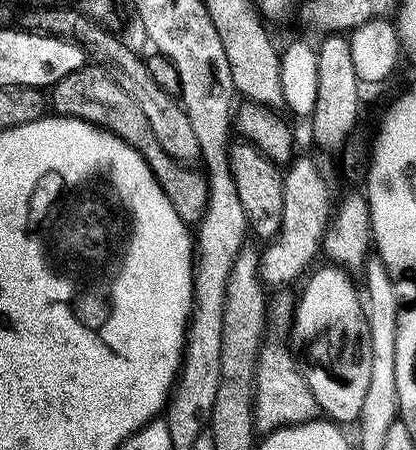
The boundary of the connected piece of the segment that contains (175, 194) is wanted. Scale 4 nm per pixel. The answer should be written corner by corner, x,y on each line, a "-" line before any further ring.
87,64
80,67
76,72
64,76
49,91
48,102
55,115
63,118
79,118
85,122
90,122
93,126
98,126
101,130
110,130
120,140
124,140
132,148
140,152
156,176
160,188
168,196
172,208
176,208
176,216
188,224
197,224
204,216
204,208
208,204
208,184
205,173
197,169
187,168
182,163
172,160
164,148
160,148
156,136
152,136
152,128
148,128
148,119
144,117
144,112
140,112
140,104
112,80
112,76
101,66

